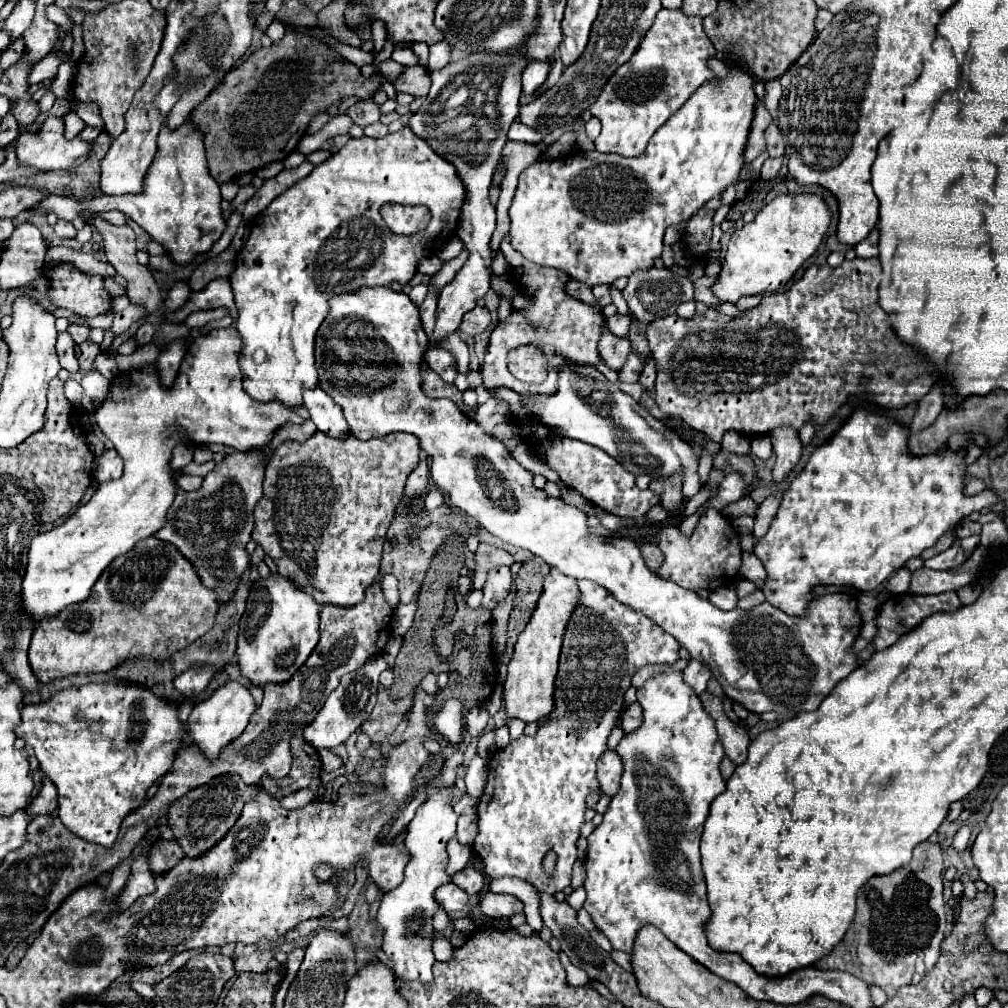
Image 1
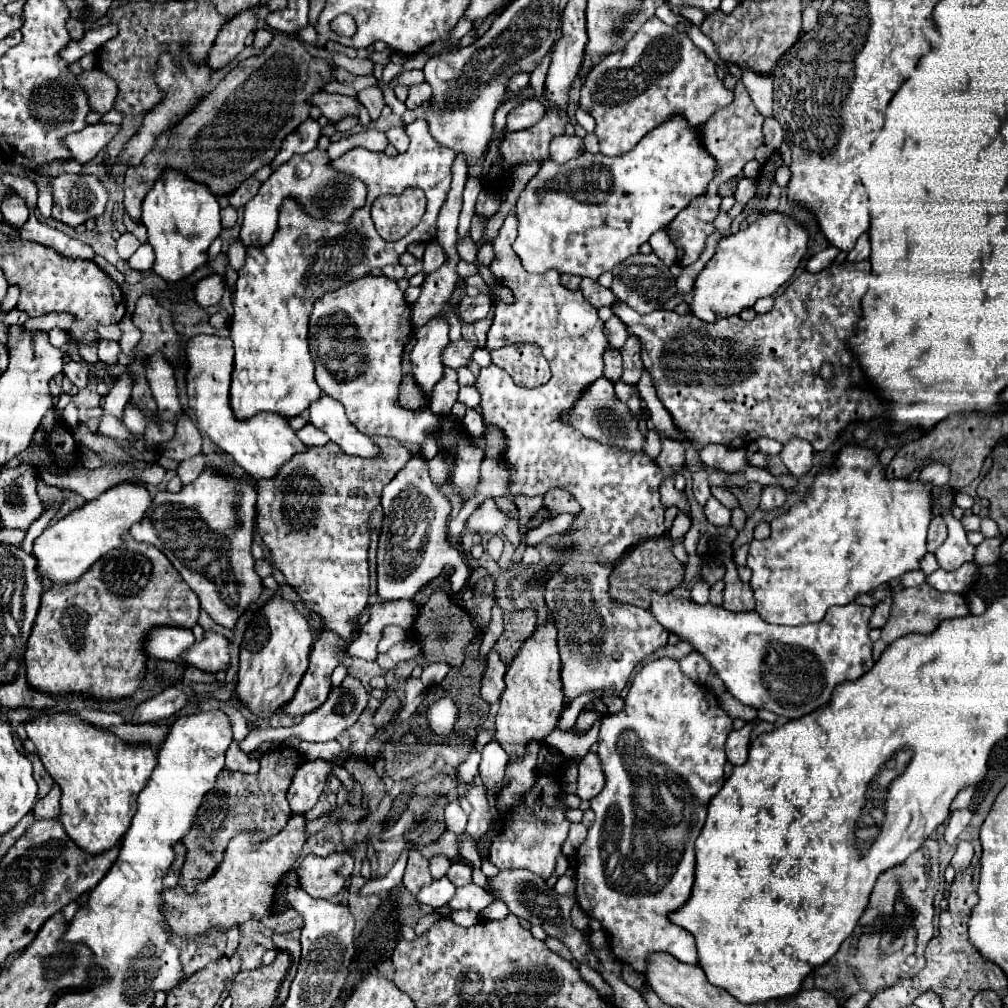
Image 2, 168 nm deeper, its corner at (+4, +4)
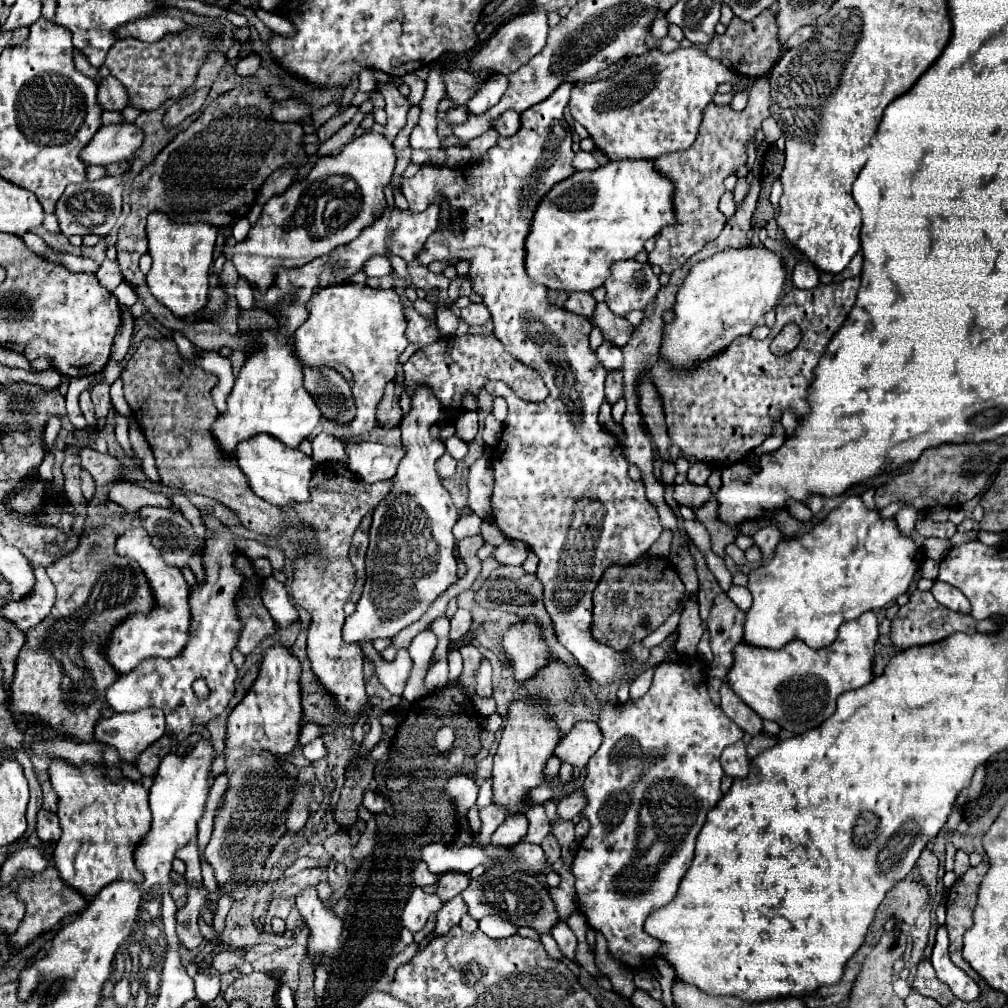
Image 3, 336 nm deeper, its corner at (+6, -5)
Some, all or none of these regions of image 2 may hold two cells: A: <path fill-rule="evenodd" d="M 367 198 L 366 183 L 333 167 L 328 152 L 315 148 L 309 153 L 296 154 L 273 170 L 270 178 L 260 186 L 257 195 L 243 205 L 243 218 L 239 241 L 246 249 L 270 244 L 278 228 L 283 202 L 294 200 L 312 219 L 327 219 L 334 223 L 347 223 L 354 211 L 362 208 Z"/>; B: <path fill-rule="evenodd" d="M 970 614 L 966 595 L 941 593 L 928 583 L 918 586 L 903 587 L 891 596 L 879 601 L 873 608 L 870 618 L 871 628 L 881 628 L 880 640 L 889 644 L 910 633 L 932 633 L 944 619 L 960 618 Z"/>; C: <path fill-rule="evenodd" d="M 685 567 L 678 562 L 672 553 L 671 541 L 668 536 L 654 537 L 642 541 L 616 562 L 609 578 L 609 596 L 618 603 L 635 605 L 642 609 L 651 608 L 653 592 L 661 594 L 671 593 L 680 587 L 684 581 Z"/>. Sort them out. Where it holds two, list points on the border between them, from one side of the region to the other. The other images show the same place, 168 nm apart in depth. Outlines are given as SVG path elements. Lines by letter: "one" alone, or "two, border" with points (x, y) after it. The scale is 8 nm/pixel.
A: one
B: two, border (891, 596), (889, 613), (881, 628)
C: one

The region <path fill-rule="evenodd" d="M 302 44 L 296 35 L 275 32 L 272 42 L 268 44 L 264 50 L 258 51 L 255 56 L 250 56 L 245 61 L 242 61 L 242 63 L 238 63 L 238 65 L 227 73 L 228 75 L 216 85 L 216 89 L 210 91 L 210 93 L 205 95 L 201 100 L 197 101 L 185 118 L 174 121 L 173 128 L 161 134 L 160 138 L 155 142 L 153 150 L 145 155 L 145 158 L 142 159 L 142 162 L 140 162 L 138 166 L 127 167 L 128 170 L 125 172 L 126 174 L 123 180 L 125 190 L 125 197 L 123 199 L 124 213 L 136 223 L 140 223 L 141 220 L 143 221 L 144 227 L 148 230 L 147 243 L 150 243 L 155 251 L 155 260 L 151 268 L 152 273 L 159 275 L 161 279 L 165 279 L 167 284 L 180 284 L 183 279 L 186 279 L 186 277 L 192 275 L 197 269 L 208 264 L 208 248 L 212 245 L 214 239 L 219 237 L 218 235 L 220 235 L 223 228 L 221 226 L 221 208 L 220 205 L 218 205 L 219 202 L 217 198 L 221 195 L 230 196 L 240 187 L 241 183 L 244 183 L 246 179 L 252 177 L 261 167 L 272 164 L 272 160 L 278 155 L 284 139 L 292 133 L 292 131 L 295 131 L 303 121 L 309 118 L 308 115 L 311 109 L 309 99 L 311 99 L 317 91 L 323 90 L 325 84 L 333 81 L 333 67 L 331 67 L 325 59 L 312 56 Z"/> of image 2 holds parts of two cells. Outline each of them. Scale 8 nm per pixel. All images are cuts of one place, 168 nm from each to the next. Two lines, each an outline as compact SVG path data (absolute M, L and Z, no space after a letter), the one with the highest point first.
M275 32L272 42L264 50L238 63L216 85L216 89L197 101L185 118L174 121L173 128L161 134L153 150L145 155L138 166L127 167L123 180L124 213L132 221L140 223L142 202L146 194L167 170L178 171L194 183L205 185L210 193L218 198L221 195L230 196L241 183L252 177L261 167L272 164L284 139L309 118L311 109L309 99L317 91L323 90L325 84L333 81L333 67L325 59L312 56L302 44L296 35Z
M167 170L155 181L142 202L141 220L148 230L148 242L155 251L152 273L167 284L180 284L197 269L208 264L208 248L219 237L221 208L208 187L194 183L178 171Z

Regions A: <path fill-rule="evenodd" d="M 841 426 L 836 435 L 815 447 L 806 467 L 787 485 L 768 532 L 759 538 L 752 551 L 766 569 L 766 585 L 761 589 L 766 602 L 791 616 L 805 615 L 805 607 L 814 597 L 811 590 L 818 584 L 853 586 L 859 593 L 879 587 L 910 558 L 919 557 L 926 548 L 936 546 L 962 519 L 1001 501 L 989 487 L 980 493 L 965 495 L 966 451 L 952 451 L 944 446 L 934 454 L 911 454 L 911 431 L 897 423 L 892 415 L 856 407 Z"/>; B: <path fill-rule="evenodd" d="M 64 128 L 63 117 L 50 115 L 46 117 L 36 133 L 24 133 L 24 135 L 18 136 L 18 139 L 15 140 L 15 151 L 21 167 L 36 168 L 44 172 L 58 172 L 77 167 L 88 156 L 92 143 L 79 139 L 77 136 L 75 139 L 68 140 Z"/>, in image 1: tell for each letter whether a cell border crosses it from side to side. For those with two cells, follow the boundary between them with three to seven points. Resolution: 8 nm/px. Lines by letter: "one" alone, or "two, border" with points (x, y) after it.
A: one
B: one

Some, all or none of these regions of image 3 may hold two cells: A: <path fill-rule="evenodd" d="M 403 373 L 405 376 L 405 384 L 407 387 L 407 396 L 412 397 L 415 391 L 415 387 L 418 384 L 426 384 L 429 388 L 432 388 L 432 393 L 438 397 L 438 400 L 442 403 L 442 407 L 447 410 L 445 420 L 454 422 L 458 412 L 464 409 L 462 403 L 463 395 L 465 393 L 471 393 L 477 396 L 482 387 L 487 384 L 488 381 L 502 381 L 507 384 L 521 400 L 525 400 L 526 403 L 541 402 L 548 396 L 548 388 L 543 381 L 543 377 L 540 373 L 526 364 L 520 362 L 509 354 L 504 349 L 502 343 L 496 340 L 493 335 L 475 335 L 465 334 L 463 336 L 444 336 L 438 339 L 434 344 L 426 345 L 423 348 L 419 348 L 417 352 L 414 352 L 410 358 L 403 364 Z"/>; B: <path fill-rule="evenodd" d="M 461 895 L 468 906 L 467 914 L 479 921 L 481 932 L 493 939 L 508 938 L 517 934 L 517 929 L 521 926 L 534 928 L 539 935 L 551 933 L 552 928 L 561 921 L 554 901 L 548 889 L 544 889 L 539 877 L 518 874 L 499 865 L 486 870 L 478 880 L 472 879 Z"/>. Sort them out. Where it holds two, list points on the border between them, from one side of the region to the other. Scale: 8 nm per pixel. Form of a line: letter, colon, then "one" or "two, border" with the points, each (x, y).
A: one
B: two, border (479, 921), (486, 915), (493, 914), (506, 919), (516, 929)

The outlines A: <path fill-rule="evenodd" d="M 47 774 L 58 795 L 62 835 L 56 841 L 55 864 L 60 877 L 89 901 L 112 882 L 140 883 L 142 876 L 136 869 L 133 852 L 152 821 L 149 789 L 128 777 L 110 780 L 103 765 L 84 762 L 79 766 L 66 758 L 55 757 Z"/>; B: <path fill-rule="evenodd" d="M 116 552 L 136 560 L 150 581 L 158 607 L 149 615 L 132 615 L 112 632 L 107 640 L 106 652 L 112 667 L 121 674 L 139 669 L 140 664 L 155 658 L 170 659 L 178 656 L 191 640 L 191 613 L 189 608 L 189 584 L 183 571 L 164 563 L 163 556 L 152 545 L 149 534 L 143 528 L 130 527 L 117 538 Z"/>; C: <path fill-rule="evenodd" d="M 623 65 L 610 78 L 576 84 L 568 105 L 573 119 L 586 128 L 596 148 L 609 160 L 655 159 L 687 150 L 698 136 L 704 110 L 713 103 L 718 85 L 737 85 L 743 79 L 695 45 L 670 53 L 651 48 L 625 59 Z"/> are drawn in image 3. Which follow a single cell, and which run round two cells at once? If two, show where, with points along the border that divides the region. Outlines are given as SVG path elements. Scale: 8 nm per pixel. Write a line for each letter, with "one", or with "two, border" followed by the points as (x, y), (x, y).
A: one
B: one
C: one

